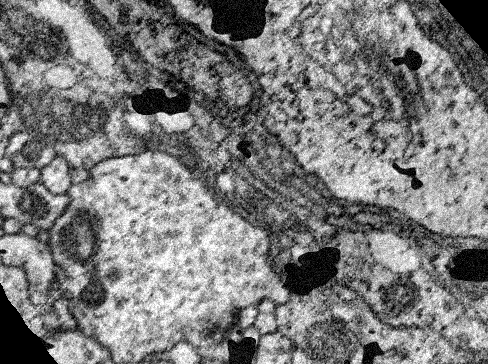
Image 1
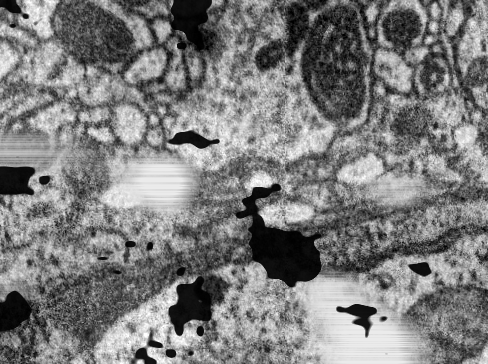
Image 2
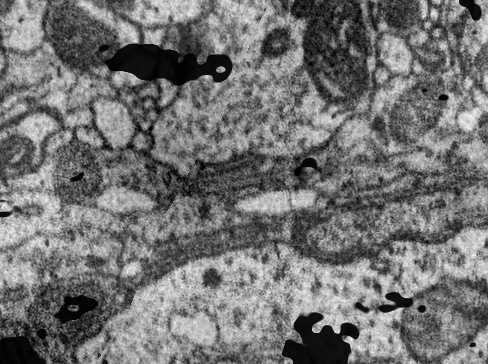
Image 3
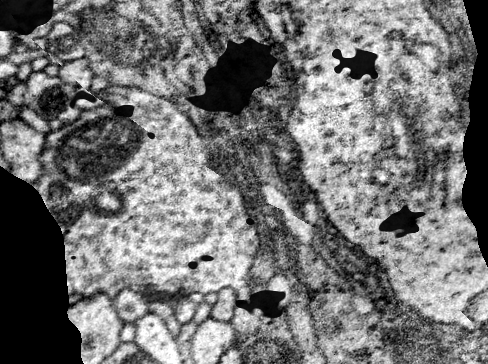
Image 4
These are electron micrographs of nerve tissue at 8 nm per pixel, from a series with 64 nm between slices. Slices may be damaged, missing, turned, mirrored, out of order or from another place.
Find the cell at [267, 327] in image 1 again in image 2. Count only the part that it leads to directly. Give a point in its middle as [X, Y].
[155, 137]

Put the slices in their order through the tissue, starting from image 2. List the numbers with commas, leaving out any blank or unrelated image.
2, 3, 4, 1

